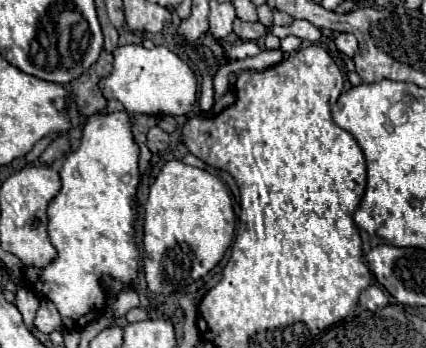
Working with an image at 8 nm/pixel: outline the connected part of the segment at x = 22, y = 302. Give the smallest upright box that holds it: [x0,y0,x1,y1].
[16,289,38,331]

